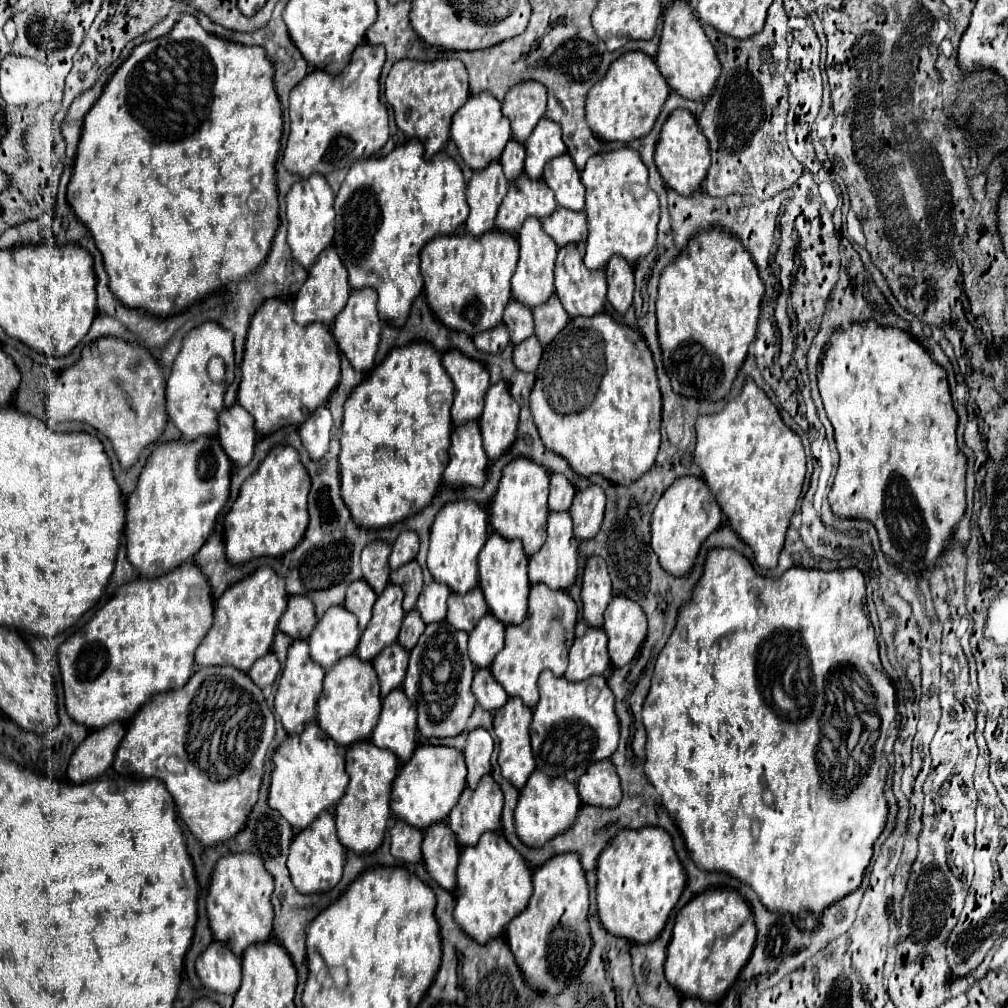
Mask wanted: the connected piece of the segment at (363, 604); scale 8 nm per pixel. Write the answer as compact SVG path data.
M364 579L354 581L354 585L350 585L350 589L346 591L344 607L358 617L358 623L360 623L362 631L366 629L366 625L372 617L374 601L376 601L376 593L370 589L370 585L366 585Z

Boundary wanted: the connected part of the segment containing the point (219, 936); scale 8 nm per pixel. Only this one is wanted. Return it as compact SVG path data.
M234 853L222 857L212 873L212 883L206 899L206 913L214 939L222 941L238 957L242 957L250 945L270 939L274 917L270 903L272 891L274 879L270 873L266 873L260 857L250 853Z

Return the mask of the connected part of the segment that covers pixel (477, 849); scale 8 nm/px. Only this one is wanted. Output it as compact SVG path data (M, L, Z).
M500 831L484 833L482 841L470 849L462 849L458 865L458 885L454 891L454 919L460 929L484 945L486 941L504 935L506 925L526 909L532 895L532 871L524 857L506 841Z

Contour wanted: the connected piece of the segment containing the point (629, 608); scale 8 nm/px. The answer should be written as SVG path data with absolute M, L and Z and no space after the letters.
M616 595L606 609L602 629L608 635L612 665L624 667L638 655L640 645L646 639L646 617L640 605L634 605L628 597Z

